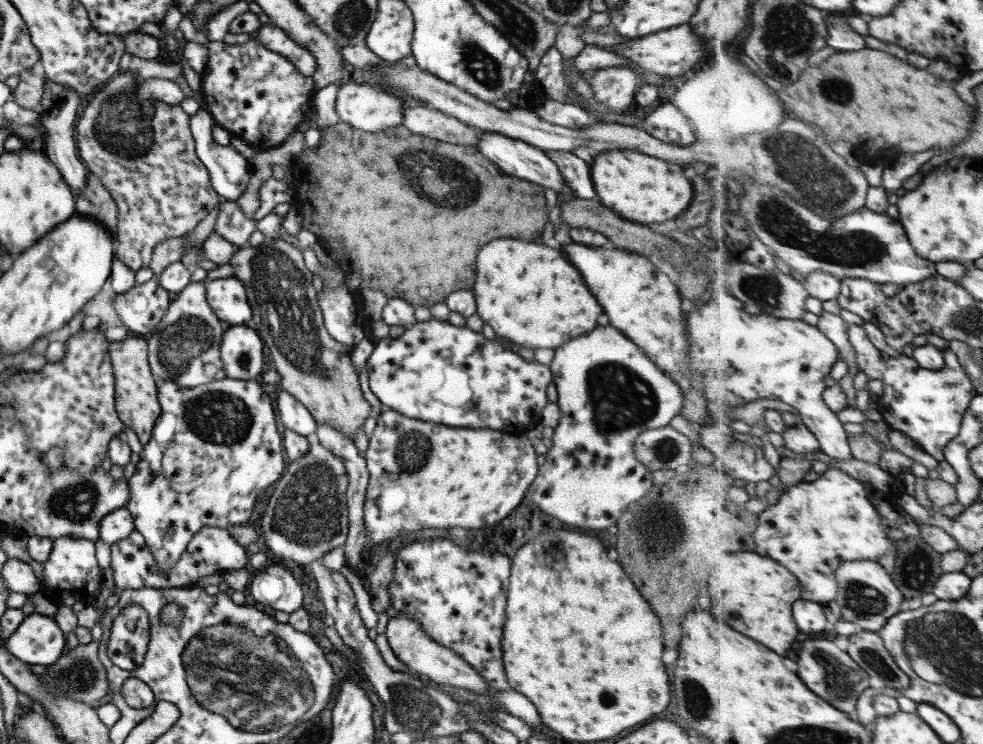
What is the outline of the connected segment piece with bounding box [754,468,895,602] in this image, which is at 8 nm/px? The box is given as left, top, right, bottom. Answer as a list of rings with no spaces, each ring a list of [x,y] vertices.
[[[837,468],[828,469],[814,481],[788,486],[774,505],[766,507],[757,515],[755,551],[771,556],[791,570],[802,582],[803,598],[815,602],[836,601],[840,591],[835,569],[839,569],[843,562],[867,559],[877,561],[884,554],[894,553],[895,540],[887,534],[887,526],[883,526],[882,517],[867,493],[862,481]]]

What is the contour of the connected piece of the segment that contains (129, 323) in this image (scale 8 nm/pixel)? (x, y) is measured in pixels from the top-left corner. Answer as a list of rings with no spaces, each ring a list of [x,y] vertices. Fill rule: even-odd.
[[[156,279],[133,285],[123,294],[115,294],[111,305],[121,324],[133,333],[146,337],[163,318],[169,304],[169,294]]]

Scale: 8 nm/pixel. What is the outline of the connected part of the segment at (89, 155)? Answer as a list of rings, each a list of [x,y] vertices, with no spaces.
[[[118,72],[113,77],[109,78],[107,82],[103,82],[97,90],[95,90],[93,98],[89,101],[87,106],[81,112],[77,124],[75,124],[75,137],[76,153],[82,163],[87,166],[91,174],[95,174],[101,182],[101,186],[105,186],[109,191],[110,198],[114,200],[116,208],[116,250],[114,252],[116,260],[119,260],[128,270],[135,273],[141,268],[148,267],[150,262],[151,253],[153,248],[163,240],[171,238],[183,238],[190,231],[195,229],[195,226],[202,220],[203,217],[207,217],[219,204],[221,197],[215,193],[211,188],[209,182],[209,175],[207,170],[201,161],[196,157],[194,151],[194,140],[189,128],[189,120],[187,114],[183,112],[177,105],[164,104],[159,100],[145,99],[140,97],[135,92],[135,85],[137,85],[137,79],[133,73]]]

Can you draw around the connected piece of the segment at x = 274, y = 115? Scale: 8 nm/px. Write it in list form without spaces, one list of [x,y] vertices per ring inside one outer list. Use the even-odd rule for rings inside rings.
[[[257,40],[243,44],[208,41],[207,64],[200,75],[204,109],[228,133],[249,142],[256,152],[279,146],[308,119],[314,96],[312,77],[303,76],[284,56],[263,48]]]

